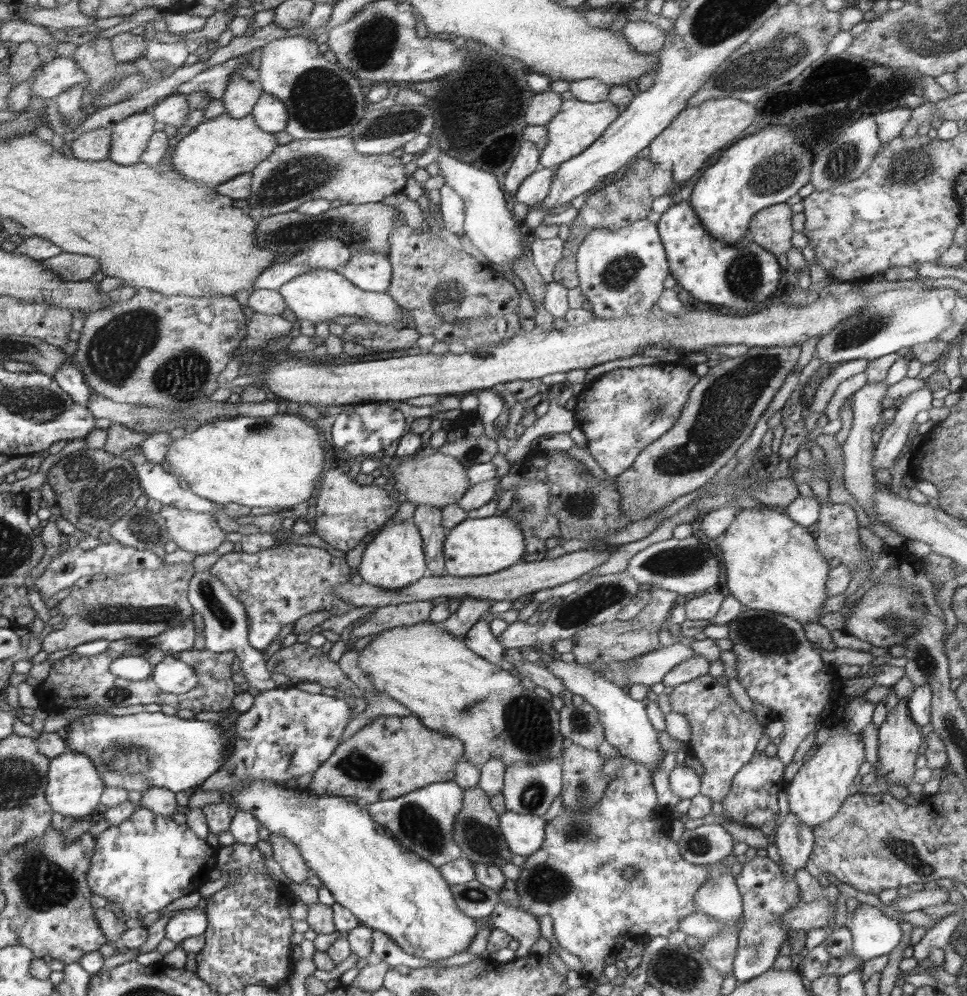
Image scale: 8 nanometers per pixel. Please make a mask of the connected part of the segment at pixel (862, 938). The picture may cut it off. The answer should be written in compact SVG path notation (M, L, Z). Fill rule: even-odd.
M860 904L846 925L854 938L853 956L872 960L890 954L898 946L913 946L911 925L882 913L874 906Z

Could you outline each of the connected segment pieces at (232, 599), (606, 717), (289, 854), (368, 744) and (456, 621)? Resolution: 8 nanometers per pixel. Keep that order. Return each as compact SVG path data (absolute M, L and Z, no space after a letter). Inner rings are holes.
M198 571L190 579L188 590L188 602L204 618L205 627L202 637L206 643L205 650L216 653L234 652L241 663L240 672L246 677L246 687L254 687L260 693L276 689L276 684L271 680L271 673L267 670L264 652L256 650L249 644L246 607L240 599L230 593L228 585L224 585L224 582L220 581L216 575L212 575L210 571Z
M553 659L540 661L539 664L560 678L571 695L584 697L586 703L598 710L598 718L604 728L604 739L608 744L616 747L623 756L651 768L653 772L658 770L658 766L662 763L659 758L664 751L661 750L659 734L652 726L641 701L633 700L627 694L626 688L619 688L616 684L596 675L590 668L576 662L568 663Z
M270 834L267 840L273 848L274 860L280 863L284 874L291 882L306 884L311 868L308 868L306 861L302 858L298 846L290 838L278 836L278 834Z
M412 714L405 717L376 717L372 723L364 725L338 745L333 756L313 773L312 782L307 790L318 795L354 796L366 804L390 800L408 795L429 784L454 780L453 765L460 758L464 758L464 747L458 738L430 729Z
M466 597L460 600L458 611L450 615L449 618L439 628L450 632L450 635L458 638L464 638L469 631L487 615L488 609L494 602L488 599L473 599Z

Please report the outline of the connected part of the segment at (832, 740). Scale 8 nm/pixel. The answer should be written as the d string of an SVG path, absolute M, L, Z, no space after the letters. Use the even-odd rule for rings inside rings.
M839 719L833 723L832 733L824 745L816 750L816 754L804 762L799 772L796 772L792 781L786 787L786 794L789 801L789 808L800 821L811 827L834 818L834 815L841 810L842 803L850 796L848 788L858 776L860 766L867 762L864 758L864 744L862 738L854 731L846 729L845 719Z

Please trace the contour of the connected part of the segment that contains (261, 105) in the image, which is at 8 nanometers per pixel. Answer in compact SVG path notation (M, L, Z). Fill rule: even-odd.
M266 92L258 99L252 115L265 132L274 134L285 130L289 122L289 109L286 105Z

